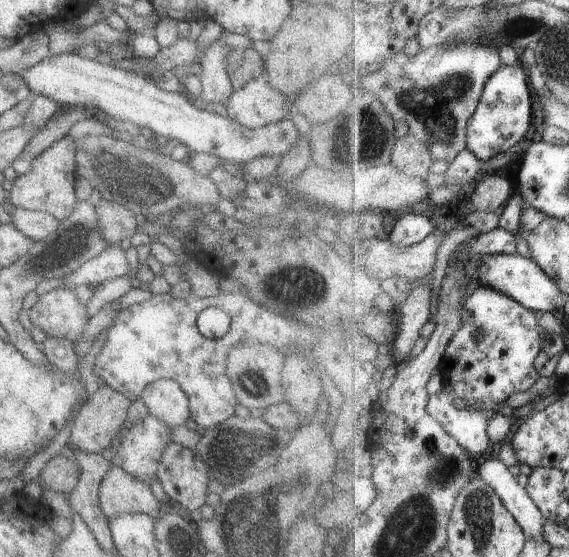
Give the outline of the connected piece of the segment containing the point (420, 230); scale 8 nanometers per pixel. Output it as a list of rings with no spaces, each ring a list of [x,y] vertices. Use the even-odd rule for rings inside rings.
[[[405,214],[396,222],[387,240],[395,246],[409,247],[421,243],[434,232],[433,222],[427,216]]]

